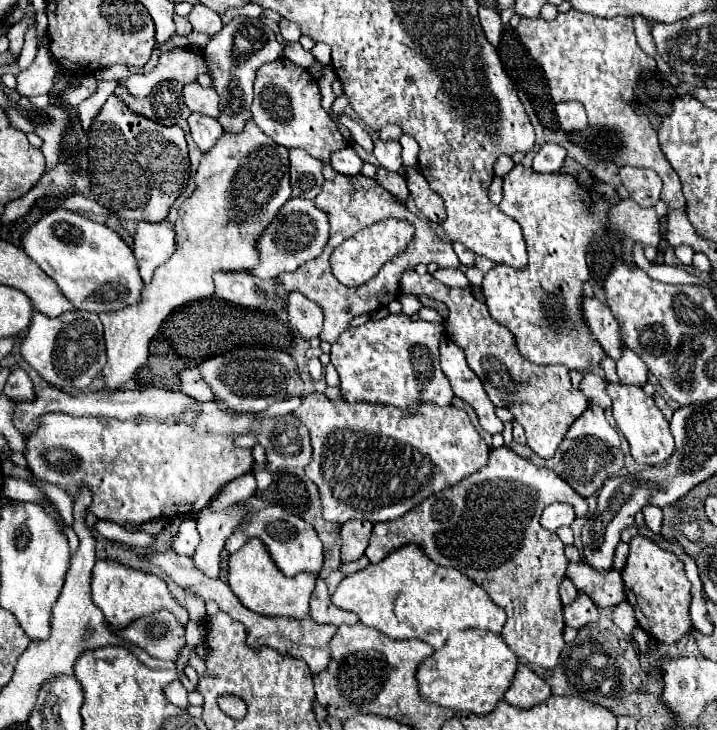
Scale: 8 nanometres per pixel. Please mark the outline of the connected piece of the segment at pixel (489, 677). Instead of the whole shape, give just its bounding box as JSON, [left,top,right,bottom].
[416,630,518,714]

